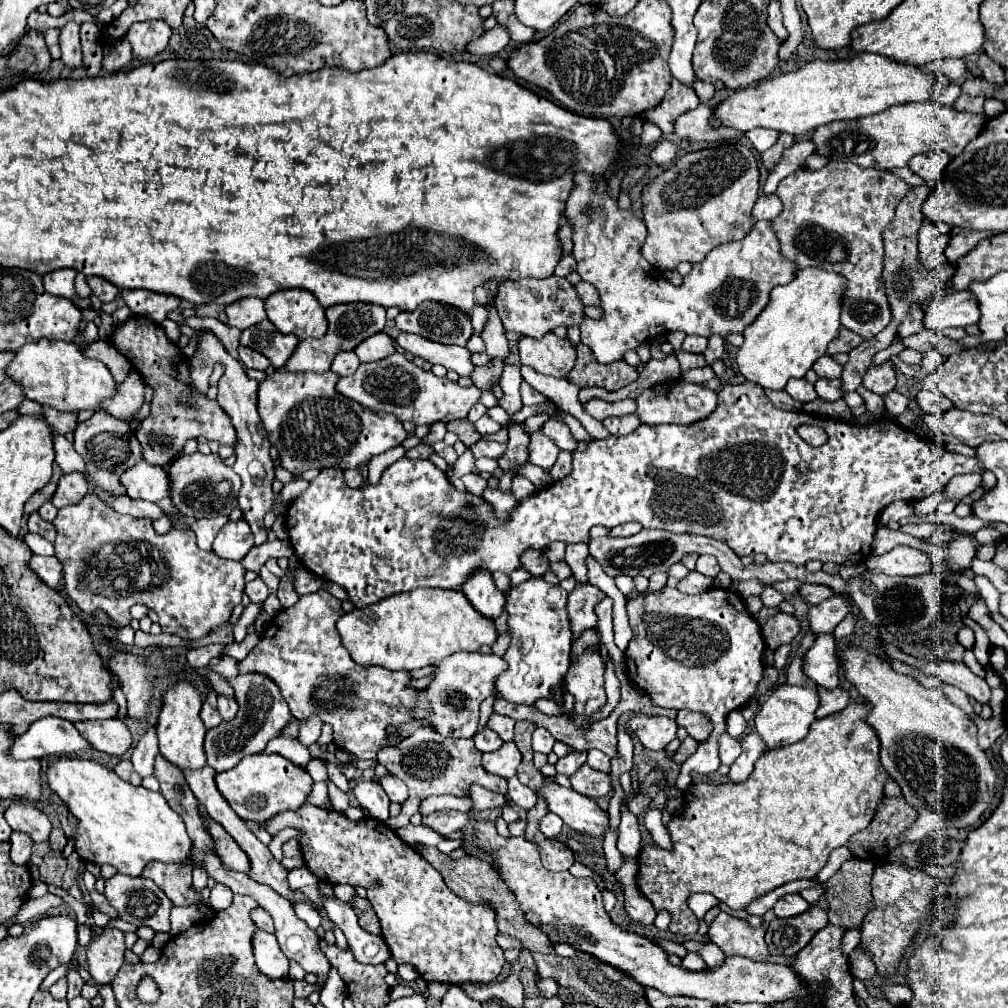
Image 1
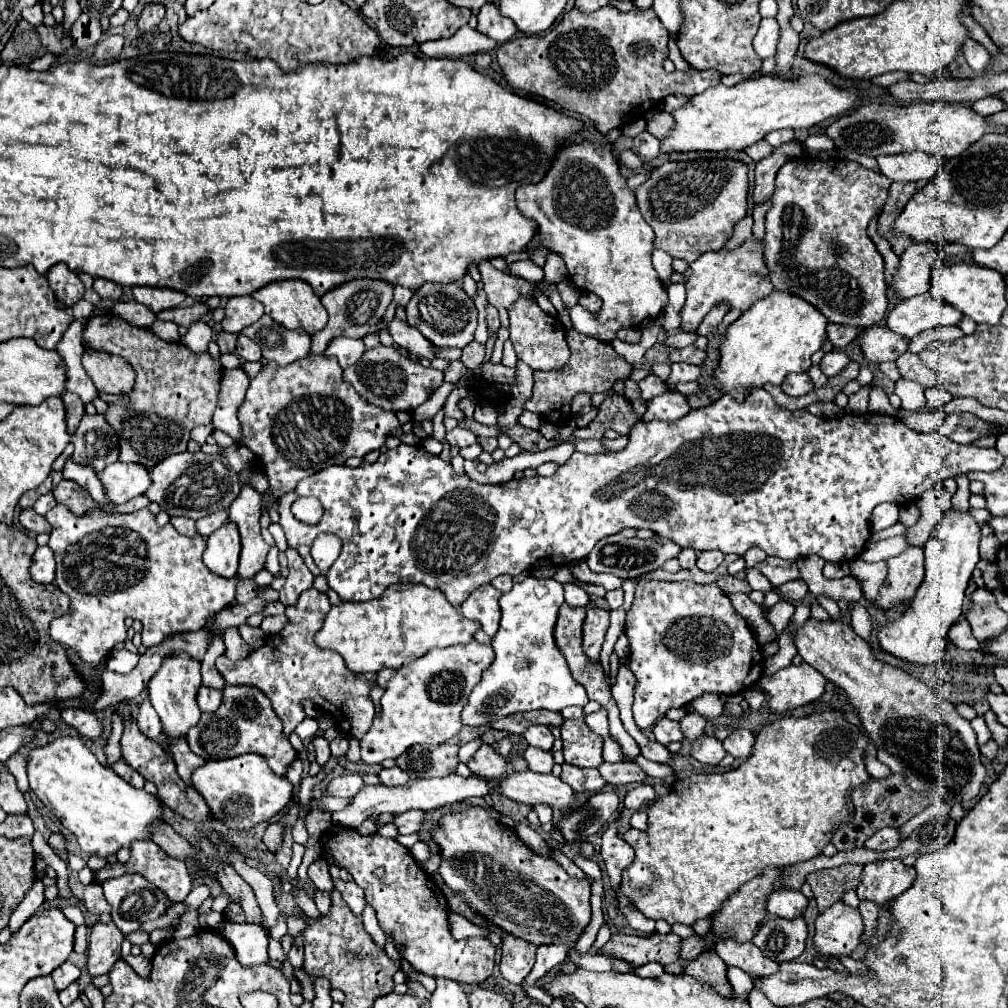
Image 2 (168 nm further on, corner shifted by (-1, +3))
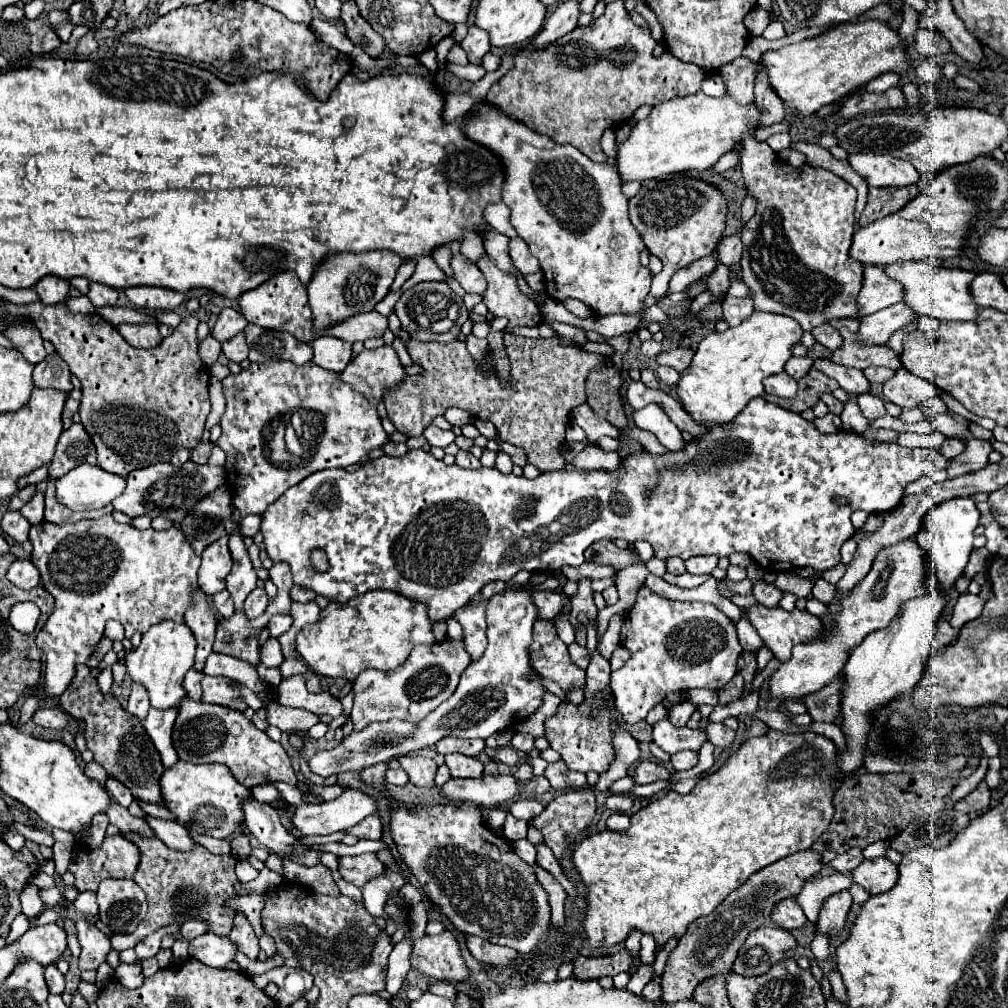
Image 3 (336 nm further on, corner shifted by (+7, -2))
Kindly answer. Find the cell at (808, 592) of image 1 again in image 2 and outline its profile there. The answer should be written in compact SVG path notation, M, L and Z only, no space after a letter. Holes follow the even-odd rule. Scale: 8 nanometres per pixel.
M800 579L782 583L782 585L778 587L778 591L780 591L780 595L782 595L786 601L792 601L792 603L798 603L798 601L802 601L802 599L808 595L808 587L806 587Z

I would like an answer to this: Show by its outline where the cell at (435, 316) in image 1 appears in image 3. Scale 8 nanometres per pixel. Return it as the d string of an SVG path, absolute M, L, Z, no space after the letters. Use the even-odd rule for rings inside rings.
M420 282L412 286L400 296L394 312L402 322L402 330L406 330L414 340L420 340L420 342L442 342L442 344L456 342L462 324L468 320L468 310L464 306L464 300L446 282ZM440 320L452 322L452 326L444 330L444 336L438 336L438 332L434 332L434 322L440 322Z

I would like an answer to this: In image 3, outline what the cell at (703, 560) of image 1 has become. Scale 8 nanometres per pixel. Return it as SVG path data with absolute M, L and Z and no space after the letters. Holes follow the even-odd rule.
M696 556L686 562L686 570L690 574L710 574L718 566L716 556Z

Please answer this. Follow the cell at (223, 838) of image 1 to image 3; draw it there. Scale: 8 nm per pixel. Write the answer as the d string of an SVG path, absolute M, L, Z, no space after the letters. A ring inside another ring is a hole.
M86 664L76 666L74 680L70 682L68 690L60 696L60 706L72 718L86 722L88 750L94 752L94 760L106 768L108 776L126 784L132 790L134 798L162 806L160 776L164 774L164 766L162 766L160 754L156 752L150 736L144 732L142 722L130 716L114 698L114 694L104 696L100 692L96 678L92 678L90 668Z

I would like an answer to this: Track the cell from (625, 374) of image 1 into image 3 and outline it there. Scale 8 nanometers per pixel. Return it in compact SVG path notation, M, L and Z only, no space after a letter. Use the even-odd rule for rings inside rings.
M504 334L504 346L512 362L512 386L504 388L498 380L498 376L484 378L476 362L470 358L466 344L464 342L454 342L454 344L436 344L436 342L418 342L410 340L408 352L414 360L414 364L420 364L424 368L424 374L418 376L408 376L394 392L384 394L384 404L388 410L388 418L396 426L398 432L406 436L420 436L424 428L440 414L446 412L446 408L456 406L466 412L470 412L474 418L490 420L498 428L498 438L516 446L522 446L528 452L528 462L540 468L540 472L550 472L564 468L566 462L560 456L558 448L564 442L564 426L570 422L570 412L586 402L586 378L594 368L606 368L608 358L604 354L594 354L586 352L576 344L560 344L560 338L522 338L522 336L510 336Z

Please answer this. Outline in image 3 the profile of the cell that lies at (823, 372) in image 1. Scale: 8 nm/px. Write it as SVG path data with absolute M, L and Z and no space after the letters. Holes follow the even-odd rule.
M818 358L814 360L814 368L824 372L826 376L834 378L840 388L844 388L846 392L854 392L854 394L862 394L870 388L870 382L866 380L866 376L860 370L852 370L852 368L844 368L840 364L832 364L828 358Z

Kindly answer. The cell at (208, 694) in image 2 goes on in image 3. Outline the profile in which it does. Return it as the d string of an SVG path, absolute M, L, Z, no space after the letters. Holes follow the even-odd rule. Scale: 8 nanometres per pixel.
M190 670L184 678L184 688L186 688L186 694L188 698L200 702L200 696L202 696L202 686L200 686L200 680L202 680L204 674L196 672L196 670Z

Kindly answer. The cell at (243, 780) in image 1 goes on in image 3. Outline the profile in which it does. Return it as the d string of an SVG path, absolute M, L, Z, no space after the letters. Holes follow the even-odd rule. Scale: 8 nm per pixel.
M176 762L172 768L164 770L160 778L164 806L176 814L178 822L186 828L192 828L200 834L208 834L214 838L232 840L236 830L244 826L244 800L254 798L252 790L240 784L224 764L188 764Z

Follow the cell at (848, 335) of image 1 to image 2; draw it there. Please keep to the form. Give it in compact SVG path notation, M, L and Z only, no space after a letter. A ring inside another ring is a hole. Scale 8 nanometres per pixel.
M828 323L826 335L832 341L832 345L836 349L840 349L840 347L846 347L850 341L854 341L858 337L858 329L852 327L852 325L832 325L832 323Z

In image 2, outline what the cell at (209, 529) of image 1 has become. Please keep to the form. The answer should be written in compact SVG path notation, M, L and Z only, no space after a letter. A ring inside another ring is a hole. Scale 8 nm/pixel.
M172 517L170 523L184 535L196 535L196 527L194 527L194 521L188 519L188 517Z

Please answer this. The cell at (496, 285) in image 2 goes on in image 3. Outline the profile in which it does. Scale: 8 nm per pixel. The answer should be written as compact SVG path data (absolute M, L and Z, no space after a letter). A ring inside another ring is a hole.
M454 254L452 256L452 268L454 268L456 280L462 284L462 288L466 292L484 294L486 280L484 280L484 274L480 272L480 268L474 262L470 262L468 258L464 258L462 254Z

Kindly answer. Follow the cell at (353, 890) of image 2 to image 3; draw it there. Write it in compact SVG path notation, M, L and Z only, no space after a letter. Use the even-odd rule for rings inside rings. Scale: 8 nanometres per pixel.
M282 860L282 867L284 875L291 882L300 882L304 886L308 886L314 892L326 894L326 896L340 896L340 890L332 878L332 874L324 868L324 866L300 866L300 864L290 862L289 860Z

